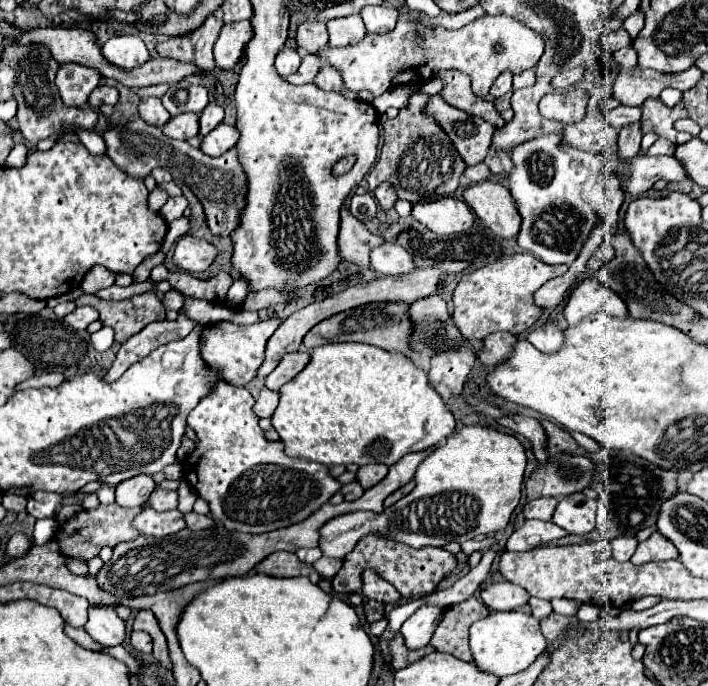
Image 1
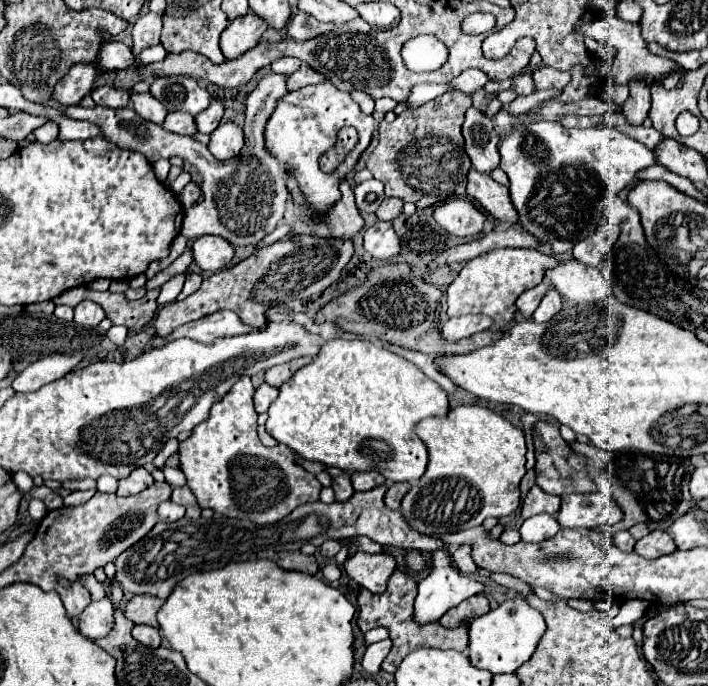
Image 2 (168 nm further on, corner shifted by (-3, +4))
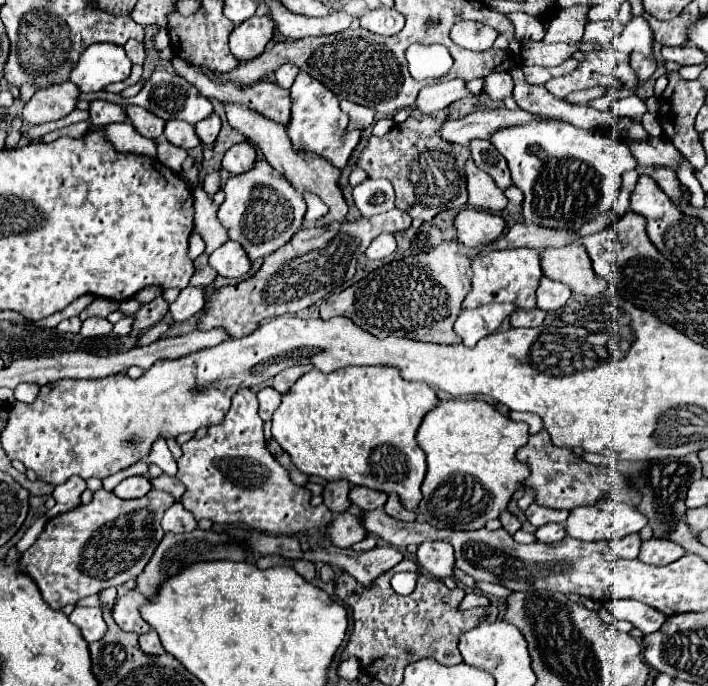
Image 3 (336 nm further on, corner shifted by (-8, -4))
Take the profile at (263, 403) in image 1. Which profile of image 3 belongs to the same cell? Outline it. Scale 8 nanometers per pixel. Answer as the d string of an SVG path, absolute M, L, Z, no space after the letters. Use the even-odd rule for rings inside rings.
M266 387L258 393L258 401L260 401L260 417L262 421L270 421L272 419L272 413L276 411L276 407L280 405L280 399L282 395L272 389L272 387Z

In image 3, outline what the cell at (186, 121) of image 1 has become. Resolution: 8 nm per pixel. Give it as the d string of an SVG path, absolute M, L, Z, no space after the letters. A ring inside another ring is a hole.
M168 121L166 127L164 127L164 135L166 139L176 145L176 147L182 147L182 149L192 149L200 143L196 131L192 125L184 123L184 121Z

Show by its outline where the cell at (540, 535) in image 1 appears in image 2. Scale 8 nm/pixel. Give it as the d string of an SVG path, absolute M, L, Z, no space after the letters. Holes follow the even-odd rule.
M535 515L523 521L521 525L521 539L527 543L539 543L551 539L559 531L559 523L553 515Z

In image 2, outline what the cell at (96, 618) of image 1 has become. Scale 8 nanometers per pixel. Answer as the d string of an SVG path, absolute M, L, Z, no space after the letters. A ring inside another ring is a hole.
M109 599L91 601L79 615L79 631L89 639L105 637L113 627L113 605Z

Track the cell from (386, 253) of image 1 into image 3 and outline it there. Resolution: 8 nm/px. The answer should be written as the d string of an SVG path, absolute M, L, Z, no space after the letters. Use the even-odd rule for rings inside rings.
M382 233L378 235L370 247L366 249L366 257L368 259L384 259L388 255L392 255L396 251L396 239L392 233Z

